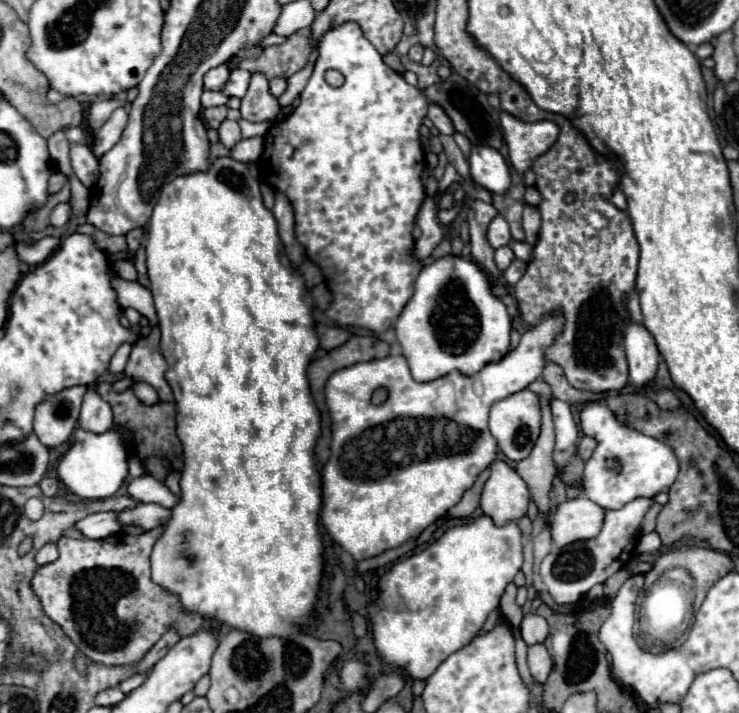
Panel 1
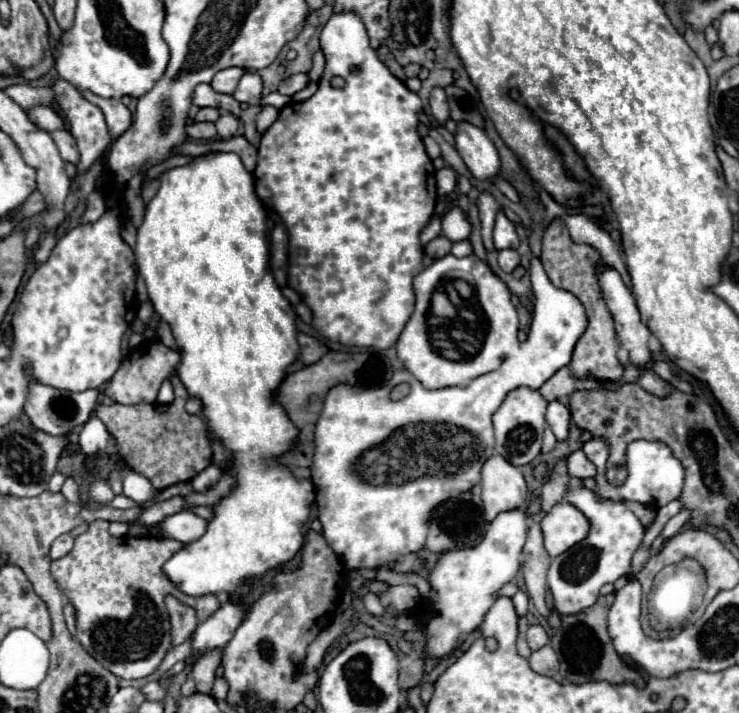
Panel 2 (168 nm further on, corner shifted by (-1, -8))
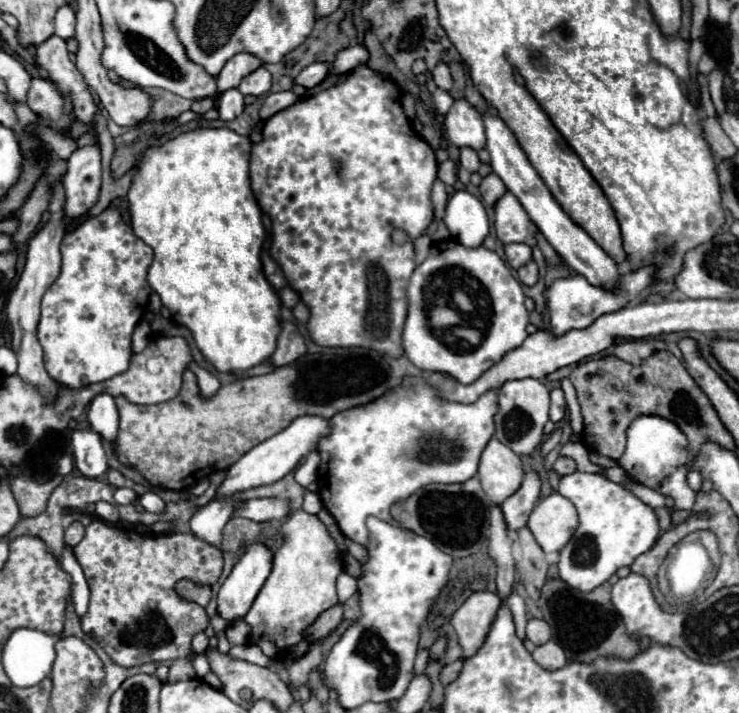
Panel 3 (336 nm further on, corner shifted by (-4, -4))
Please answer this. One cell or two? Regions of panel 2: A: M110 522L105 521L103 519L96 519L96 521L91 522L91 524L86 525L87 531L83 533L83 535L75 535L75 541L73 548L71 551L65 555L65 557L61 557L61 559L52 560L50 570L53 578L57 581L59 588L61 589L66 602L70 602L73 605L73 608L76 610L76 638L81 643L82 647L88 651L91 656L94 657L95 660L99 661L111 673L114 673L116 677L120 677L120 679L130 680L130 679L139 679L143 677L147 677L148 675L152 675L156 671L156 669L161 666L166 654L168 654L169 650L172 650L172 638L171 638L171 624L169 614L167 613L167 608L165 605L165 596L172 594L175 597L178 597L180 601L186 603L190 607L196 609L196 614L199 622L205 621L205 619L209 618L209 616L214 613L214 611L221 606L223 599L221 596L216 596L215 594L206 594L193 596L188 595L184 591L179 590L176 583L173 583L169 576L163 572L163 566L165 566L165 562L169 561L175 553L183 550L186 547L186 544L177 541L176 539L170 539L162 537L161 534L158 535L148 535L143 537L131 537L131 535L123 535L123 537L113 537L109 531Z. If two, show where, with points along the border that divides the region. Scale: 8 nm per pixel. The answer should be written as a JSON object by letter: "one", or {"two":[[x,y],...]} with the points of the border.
{"A":"one"}

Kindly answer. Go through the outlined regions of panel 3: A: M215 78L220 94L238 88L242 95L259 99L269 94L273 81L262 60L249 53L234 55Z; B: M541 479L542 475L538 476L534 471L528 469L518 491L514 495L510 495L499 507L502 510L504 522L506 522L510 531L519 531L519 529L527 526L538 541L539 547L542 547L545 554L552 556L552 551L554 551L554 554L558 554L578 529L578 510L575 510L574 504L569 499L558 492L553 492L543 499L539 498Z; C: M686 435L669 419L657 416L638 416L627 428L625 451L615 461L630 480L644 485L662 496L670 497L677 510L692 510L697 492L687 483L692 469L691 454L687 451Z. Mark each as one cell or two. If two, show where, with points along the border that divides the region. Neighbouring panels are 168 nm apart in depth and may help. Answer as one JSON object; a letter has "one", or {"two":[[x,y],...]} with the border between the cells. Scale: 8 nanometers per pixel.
{"A":{"two":[[263,65],[252,70],[238,84],[238,87]]},"B":{"two":[[539,498],[529,513],[526,520],[527,525]]},"C":"one"}

